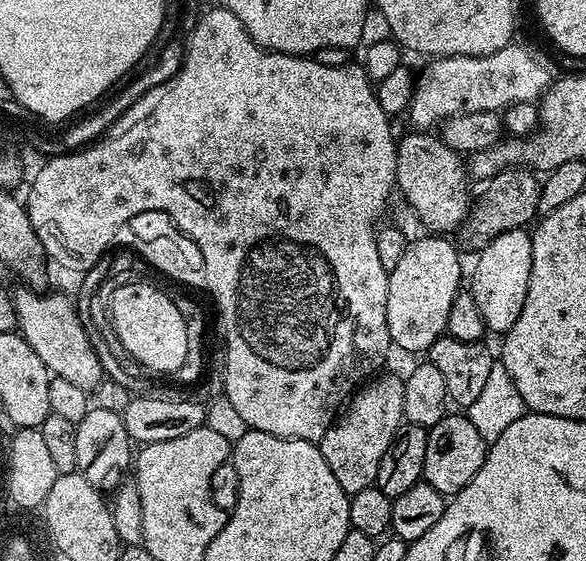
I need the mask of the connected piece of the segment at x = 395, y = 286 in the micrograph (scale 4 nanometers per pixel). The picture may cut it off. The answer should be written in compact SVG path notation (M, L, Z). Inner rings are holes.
M421 234L416 238L410 239L407 250L403 250L403 254L399 258L395 270L389 272L389 281L387 282L387 330L389 331L389 339L394 345L397 344L405 352L421 352L421 354L428 353L429 347L435 343L440 336L446 335L445 327L447 326L447 316L451 314L451 302L455 302L455 294L462 291L463 284L461 284L461 256L458 245L452 239L446 238L441 234Z

